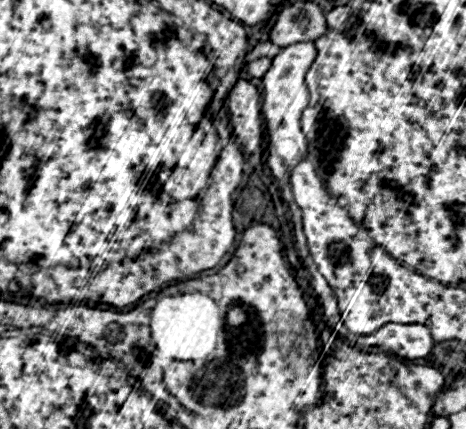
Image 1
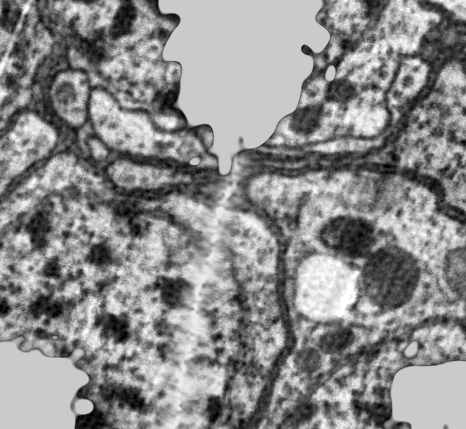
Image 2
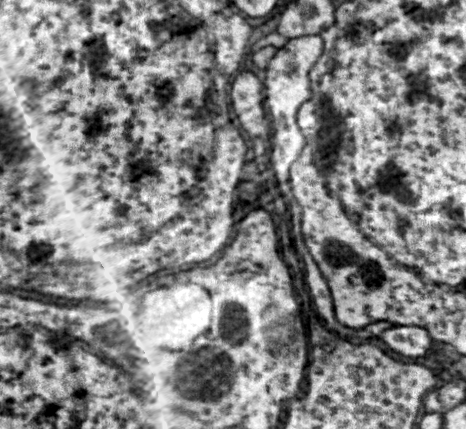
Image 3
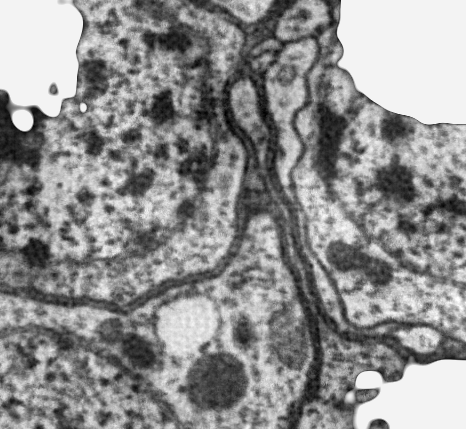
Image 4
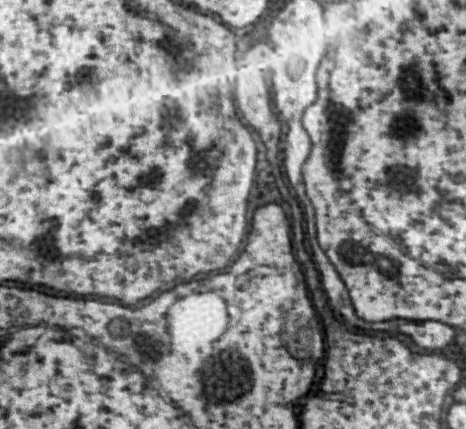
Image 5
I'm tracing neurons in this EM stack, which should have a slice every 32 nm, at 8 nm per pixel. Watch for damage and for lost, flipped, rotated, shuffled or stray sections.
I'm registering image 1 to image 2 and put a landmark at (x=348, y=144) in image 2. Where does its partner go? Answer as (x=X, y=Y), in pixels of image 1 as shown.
(x=330, y=301)

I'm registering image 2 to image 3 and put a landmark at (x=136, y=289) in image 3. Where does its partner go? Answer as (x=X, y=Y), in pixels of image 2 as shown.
(x=288, y=318)

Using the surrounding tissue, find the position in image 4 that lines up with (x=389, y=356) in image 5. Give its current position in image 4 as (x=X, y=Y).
(x=380, y=359)

